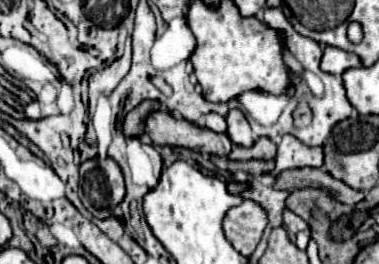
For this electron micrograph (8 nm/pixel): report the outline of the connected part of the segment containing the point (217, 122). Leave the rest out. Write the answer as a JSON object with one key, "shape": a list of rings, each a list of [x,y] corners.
{"shape":[[[214,112],[206,116],[206,126],[208,126],[210,130],[216,130],[218,133],[226,132],[226,120],[224,120],[222,116],[214,114]]]}

